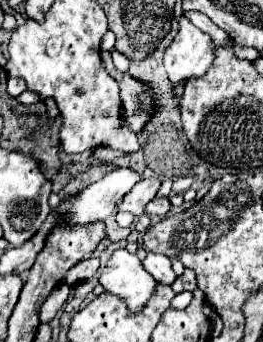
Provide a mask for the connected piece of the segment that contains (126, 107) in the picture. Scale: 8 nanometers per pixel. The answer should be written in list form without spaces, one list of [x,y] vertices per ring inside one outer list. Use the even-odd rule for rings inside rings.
[[[101,51],[103,63],[107,67],[107,73],[119,83],[119,95],[121,95],[121,117],[127,121],[129,129],[133,133],[141,133],[147,125],[147,121],[155,115],[157,111],[157,99],[147,83],[141,79],[131,77],[129,73],[121,73],[115,69],[111,61],[109,51]]]

